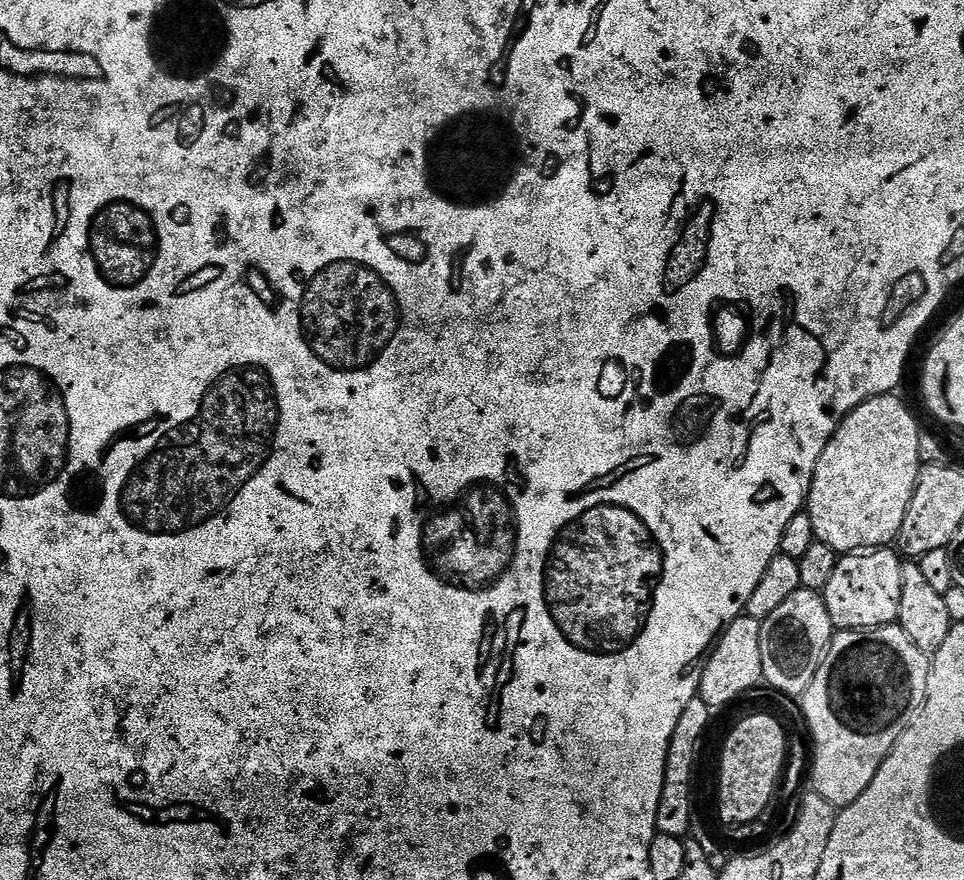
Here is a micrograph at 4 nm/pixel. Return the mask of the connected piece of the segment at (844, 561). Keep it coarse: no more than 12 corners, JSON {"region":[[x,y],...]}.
{"region":[[840,556],[822,593],[833,629],[897,623],[902,560]]}

